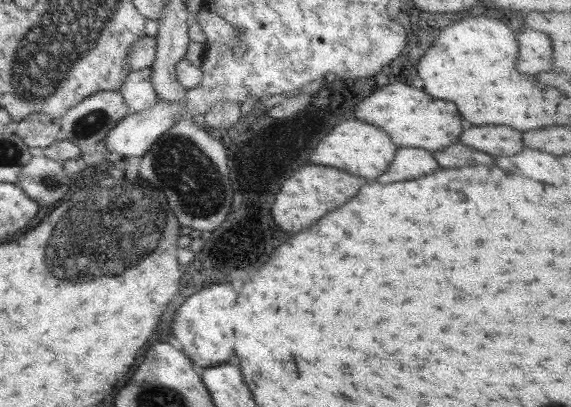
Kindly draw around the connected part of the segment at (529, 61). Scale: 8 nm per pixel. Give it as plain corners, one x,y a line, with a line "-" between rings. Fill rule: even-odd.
523,31
517,37
519,43
519,55
515,69
519,73
541,73
549,69
551,63
551,41
547,35
539,31

